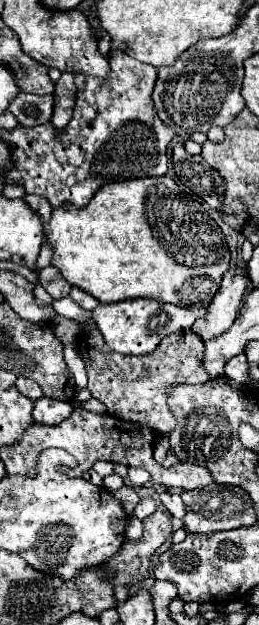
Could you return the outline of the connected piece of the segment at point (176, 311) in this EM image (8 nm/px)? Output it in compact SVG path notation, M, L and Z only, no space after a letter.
M134 298L134 300L126 300L126 302L114 302L112 306L104 306L100 304L94 312L92 318L98 326L98 330L102 332L106 344L110 346L110 350L120 352L120 354L148 354L152 350L156 350L156 346L160 344L160 340L172 332L180 332L186 330L194 324L194 320L198 318L196 310L188 310L176 304L164 304L152 298Z

